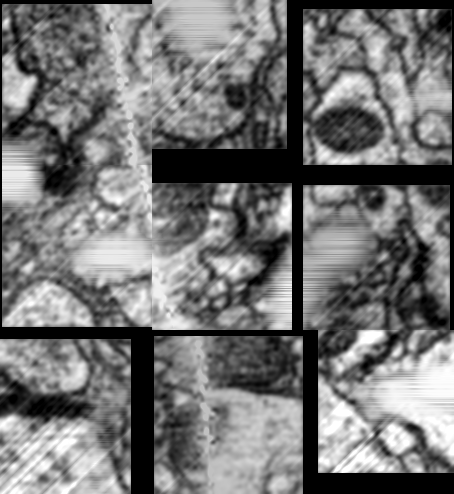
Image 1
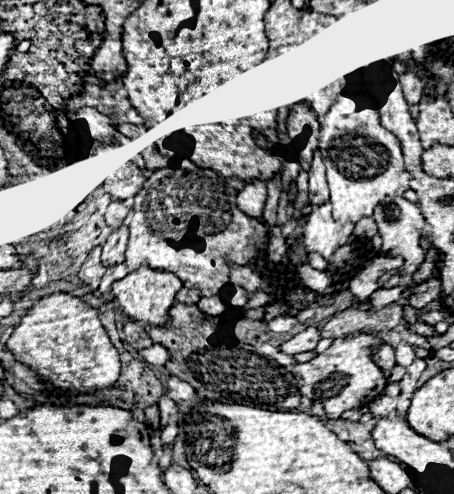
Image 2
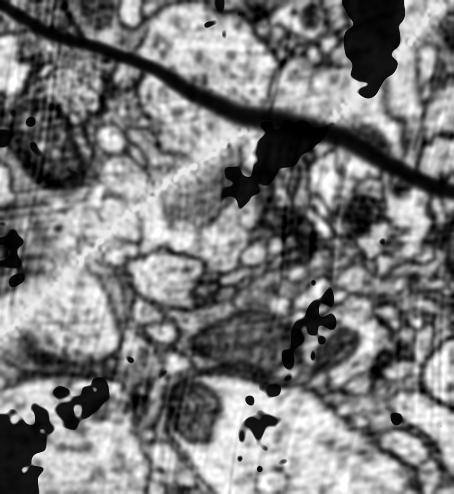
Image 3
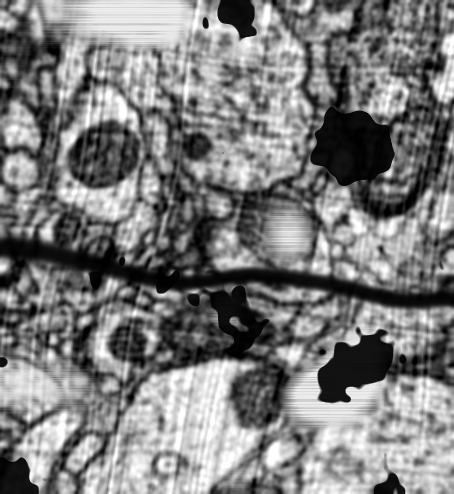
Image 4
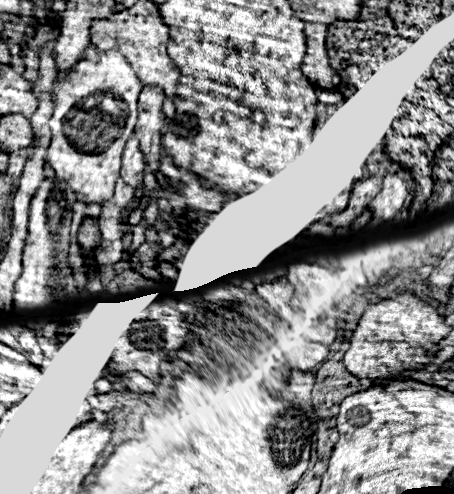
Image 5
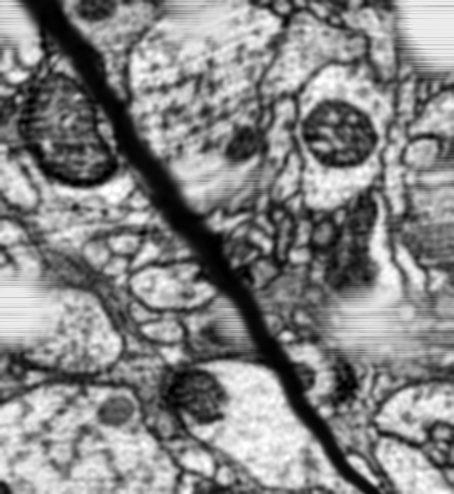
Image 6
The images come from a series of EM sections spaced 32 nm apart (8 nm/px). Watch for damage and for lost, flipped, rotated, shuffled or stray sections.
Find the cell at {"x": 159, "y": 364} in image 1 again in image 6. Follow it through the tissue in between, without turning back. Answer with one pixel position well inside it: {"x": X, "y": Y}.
{"x": 168, "y": 331}

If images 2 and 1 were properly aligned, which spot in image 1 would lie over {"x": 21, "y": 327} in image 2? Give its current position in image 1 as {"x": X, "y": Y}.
{"x": 10, "y": 315}

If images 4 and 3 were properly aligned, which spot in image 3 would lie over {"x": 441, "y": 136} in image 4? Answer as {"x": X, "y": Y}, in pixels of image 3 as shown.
{"x": 8, "y": 123}

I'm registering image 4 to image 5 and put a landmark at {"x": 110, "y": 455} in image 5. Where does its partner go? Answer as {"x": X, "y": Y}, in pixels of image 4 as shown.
{"x": 75, "y": 444}

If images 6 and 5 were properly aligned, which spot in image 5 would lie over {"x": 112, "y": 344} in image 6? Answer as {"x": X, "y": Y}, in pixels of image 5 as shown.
{"x": 355, "y": 359}

